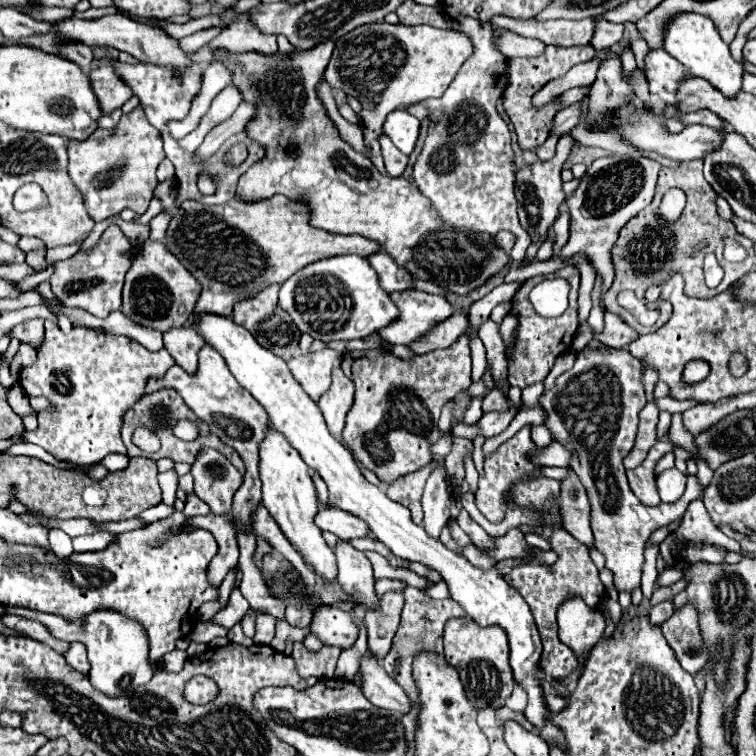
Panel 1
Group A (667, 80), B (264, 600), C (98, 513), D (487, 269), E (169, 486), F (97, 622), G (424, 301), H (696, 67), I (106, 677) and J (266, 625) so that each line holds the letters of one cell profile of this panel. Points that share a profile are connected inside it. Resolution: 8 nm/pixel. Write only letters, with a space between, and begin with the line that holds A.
A
B
C
D
E
F I
G
H
J

